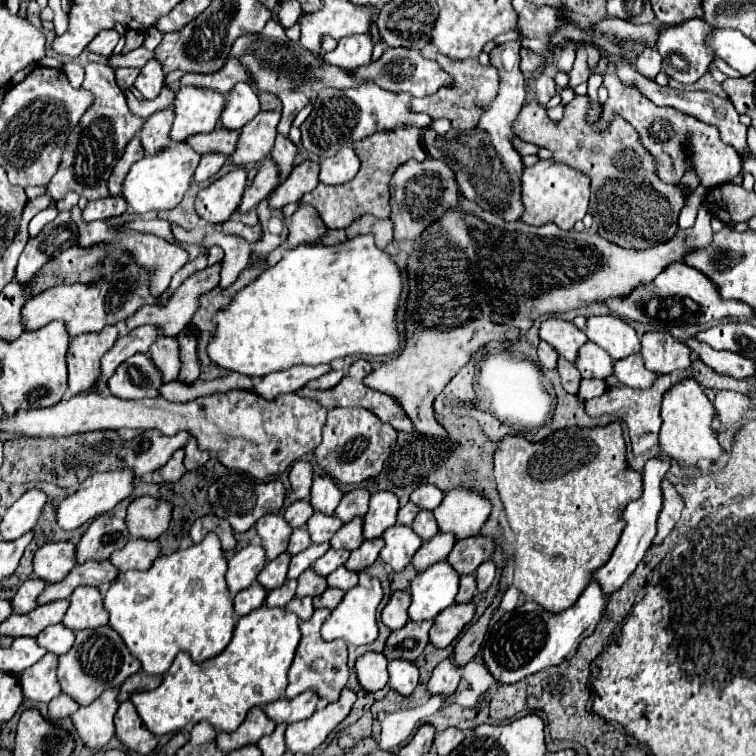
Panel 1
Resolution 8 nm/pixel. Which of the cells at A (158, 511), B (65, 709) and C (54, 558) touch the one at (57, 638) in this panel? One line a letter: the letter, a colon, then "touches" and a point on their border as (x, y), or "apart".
A: apart
B: apart
C: apart

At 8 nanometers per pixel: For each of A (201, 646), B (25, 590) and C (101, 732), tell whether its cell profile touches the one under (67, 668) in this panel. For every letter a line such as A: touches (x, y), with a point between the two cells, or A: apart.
A: touches (125, 645)
B: apart
C: touches (96, 697)

